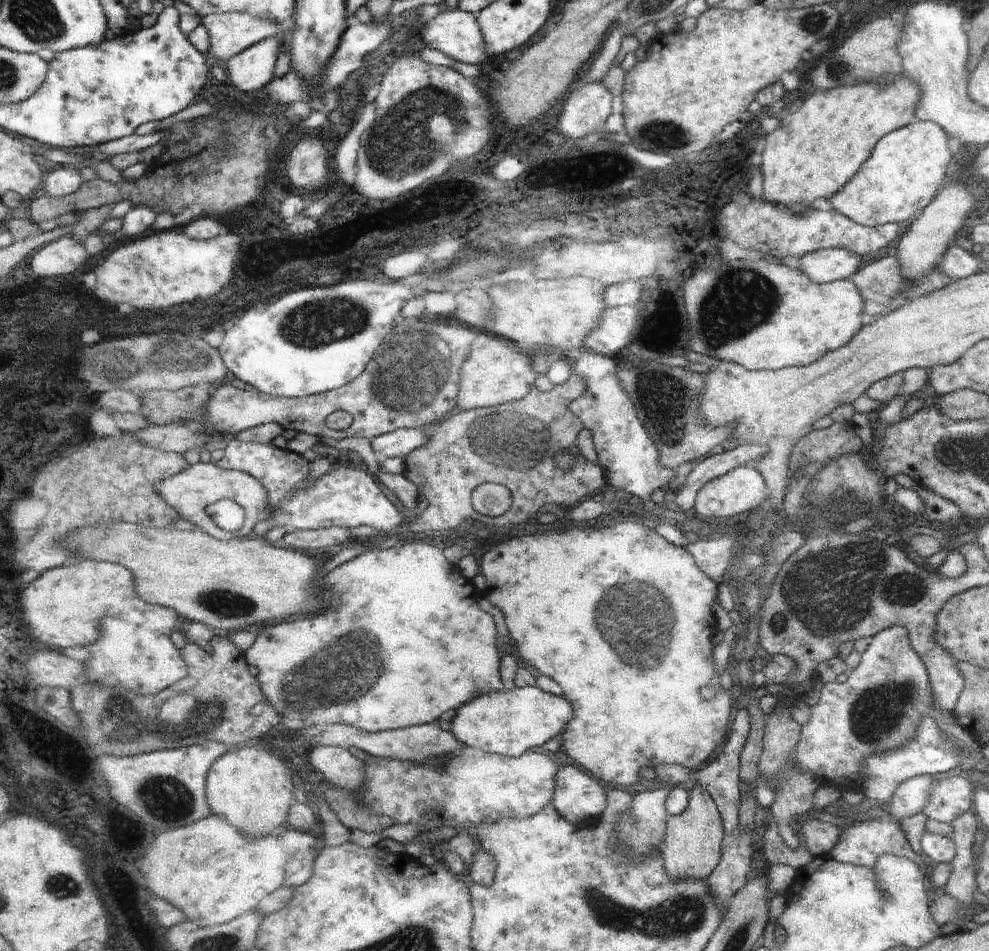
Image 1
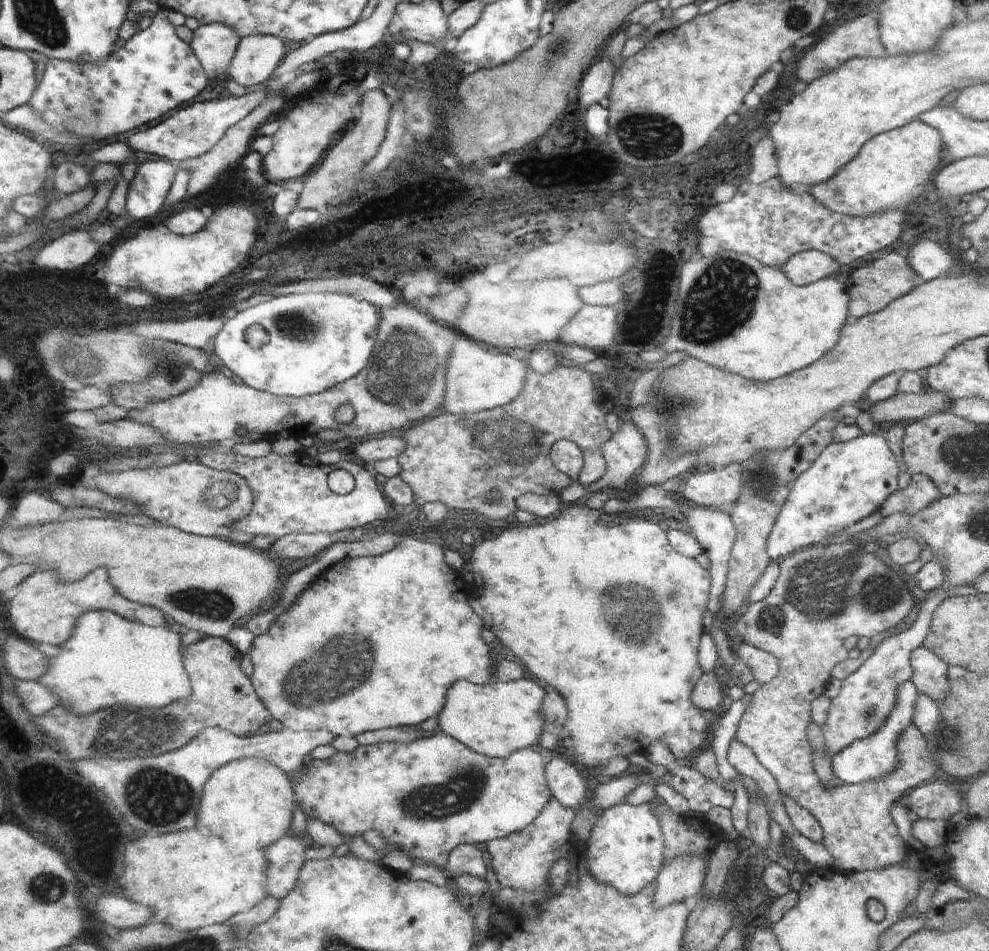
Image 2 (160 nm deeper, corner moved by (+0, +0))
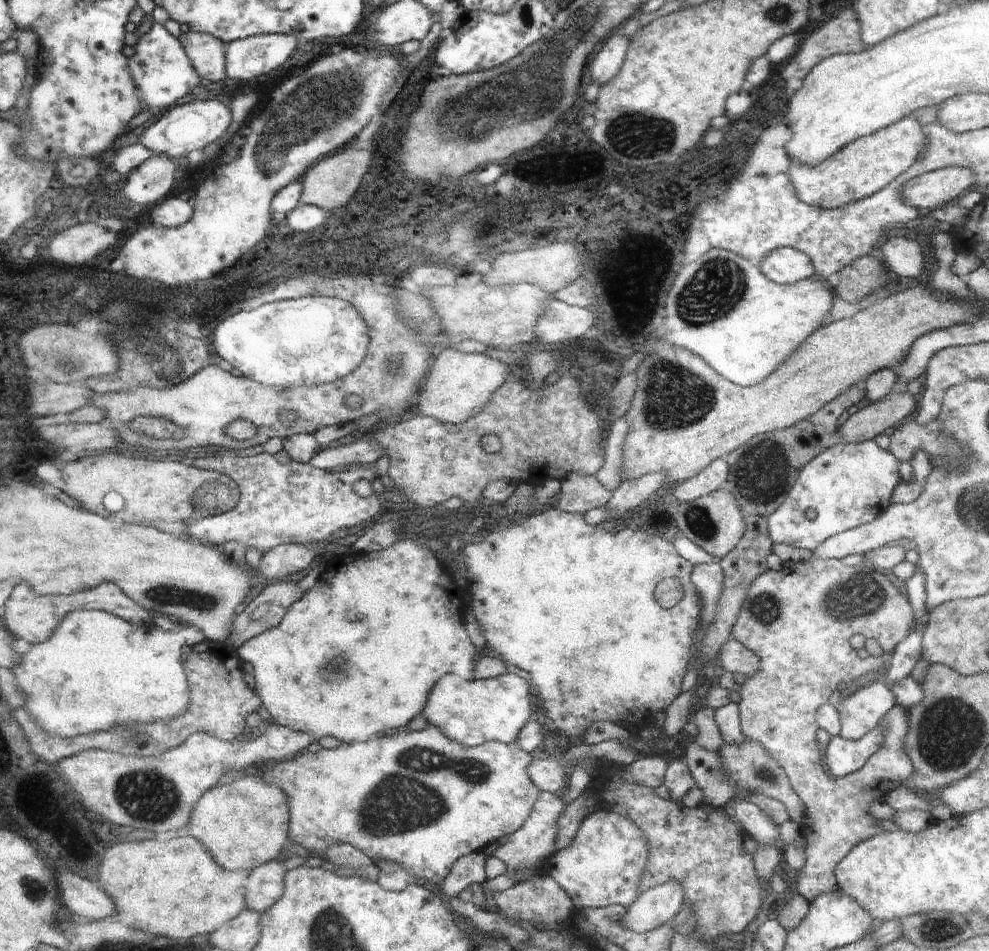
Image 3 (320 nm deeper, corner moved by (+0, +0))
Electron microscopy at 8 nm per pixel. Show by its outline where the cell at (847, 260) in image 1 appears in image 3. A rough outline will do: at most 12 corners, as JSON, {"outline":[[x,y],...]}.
{"outline":[[792,247],[772,249],[760,262],[772,282],[816,277],[812,259]]}

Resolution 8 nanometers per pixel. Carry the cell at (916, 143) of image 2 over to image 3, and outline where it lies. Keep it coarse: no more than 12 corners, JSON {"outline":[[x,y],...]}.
{"outline":[[910,116],[820,164],[792,159],[798,198],[833,209],[872,196],[916,164]]}

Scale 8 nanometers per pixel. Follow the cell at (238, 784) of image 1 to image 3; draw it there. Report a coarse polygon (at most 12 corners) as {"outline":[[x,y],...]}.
{"outline":[[260,774],[216,784],[188,834],[226,870],[280,857],[284,791]]}

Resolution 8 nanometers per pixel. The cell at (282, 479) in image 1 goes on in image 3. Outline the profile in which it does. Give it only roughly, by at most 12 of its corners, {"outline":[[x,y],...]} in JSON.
{"outline":[[265,452],[195,458],[238,485],[228,512],[182,523],[216,549],[320,544],[380,512],[375,466],[330,472]]}

